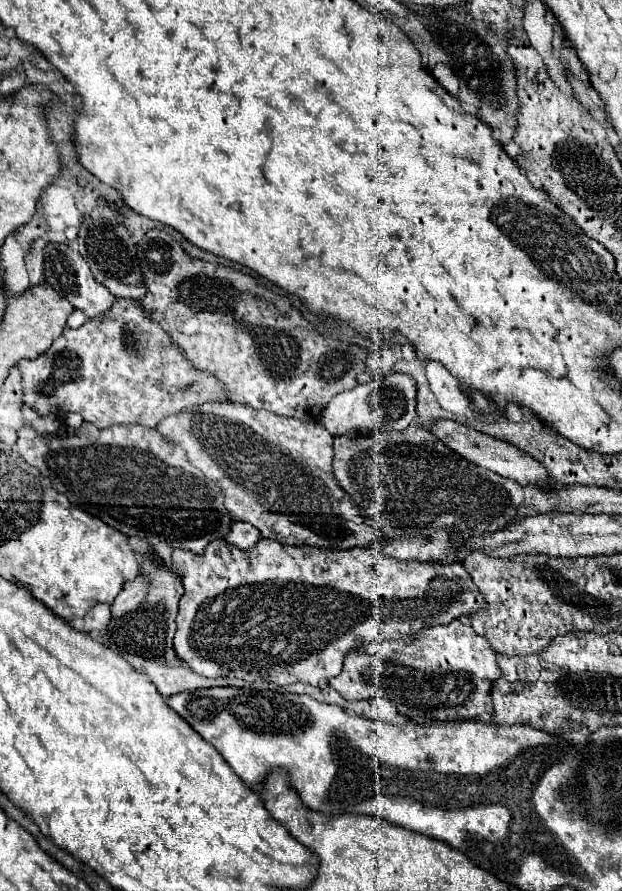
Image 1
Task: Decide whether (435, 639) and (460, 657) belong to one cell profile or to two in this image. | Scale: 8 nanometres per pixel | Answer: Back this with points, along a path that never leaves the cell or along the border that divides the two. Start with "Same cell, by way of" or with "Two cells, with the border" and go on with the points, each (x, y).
Same cell, by way of (434, 645)

